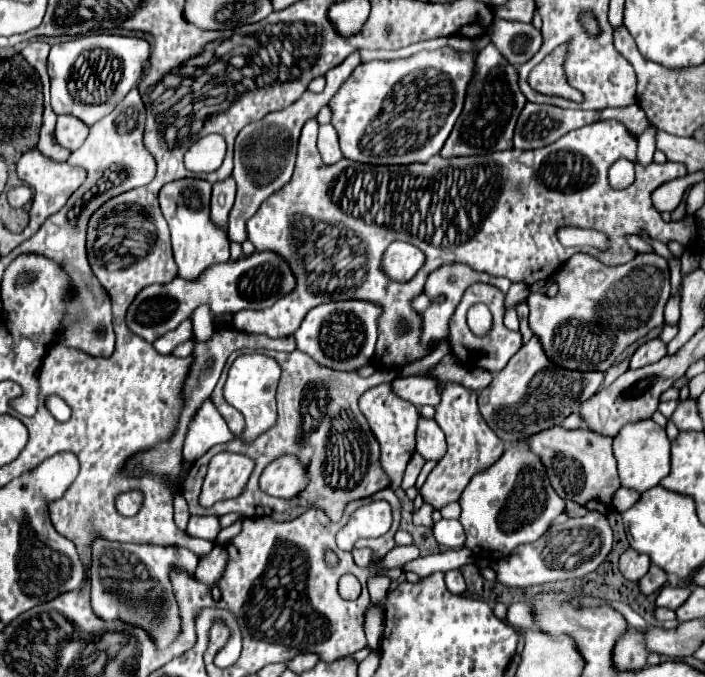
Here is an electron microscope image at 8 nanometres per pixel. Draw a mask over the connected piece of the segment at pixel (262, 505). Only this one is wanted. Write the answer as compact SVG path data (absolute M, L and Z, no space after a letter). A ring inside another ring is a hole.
M298 349L292 353L268 351L266 355L276 359L282 367L282 377L280 377L278 393L276 393L276 397L280 397L278 421L276 421L274 429L270 429L270 431L258 435L254 441L246 443L242 439L242 433L246 427L244 415L238 409L234 409L230 403L226 403L224 395L222 395L222 389L226 383L226 371L228 371L228 369L224 369L224 375L220 377L216 389L212 391L212 397L214 397L214 403L218 405L218 411L226 419L234 439L228 443L222 443L222 445L214 445L204 457L200 457L190 467L190 473L182 485L182 495L190 505L190 515L220 517L220 515L236 511L242 517L256 519L256 517L270 517L274 513L282 513L282 511L296 509L296 507L318 507L318 509L324 509L332 521L340 521L348 501L370 497L376 491L390 485L388 475L382 473L382 467L380 467L380 443L374 437L366 417L362 415L362 411L358 407L358 399L366 389L370 389L378 383L384 383L384 381L392 381L394 377L398 377L398 373L394 369L390 369L390 371L384 369L384 371L376 371L368 379L362 379L358 373L344 373L344 371L334 371L334 369L322 367L306 353L300 353ZM221 451L244 453L244 455L252 457L256 461L254 479L250 479L246 493L242 493L242 497L238 497L238 501L220 501L208 509L208 507L198 505L198 495L202 491L202 481L204 481L204 467L208 465L208 461L212 457ZM282 455L296 455L298 461L302 463L302 467L308 471L306 489L290 499L272 497L272 495L264 493L258 485L258 479L260 479L262 471L268 467L268 463L272 463L274 459L278 459Z

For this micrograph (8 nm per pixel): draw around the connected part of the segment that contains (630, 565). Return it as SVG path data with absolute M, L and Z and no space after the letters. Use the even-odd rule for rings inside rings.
M628 549L620 555L620 573L630 581L642 579L646 575L648 567L650 567L650 557L646 557L644 553Z

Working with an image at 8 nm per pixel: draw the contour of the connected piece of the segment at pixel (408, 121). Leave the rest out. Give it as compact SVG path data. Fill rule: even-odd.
M484 33L472 39L472 51L440 47L436 51L420 51L406 59L358 65L350 81L330 101L334 109L332 125L338 131L344 157L376 165L410 165L426 163L438 155L464 107L476 53L488 41L490 37Z

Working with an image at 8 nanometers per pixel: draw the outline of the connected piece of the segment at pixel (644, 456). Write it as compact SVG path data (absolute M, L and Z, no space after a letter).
M652 419L624 425L620 433L614 437L614 457L618 461L621 486L640 493L652 489L660 483L660 479L664 479L670 473L670 441L666 437L666 431Z

